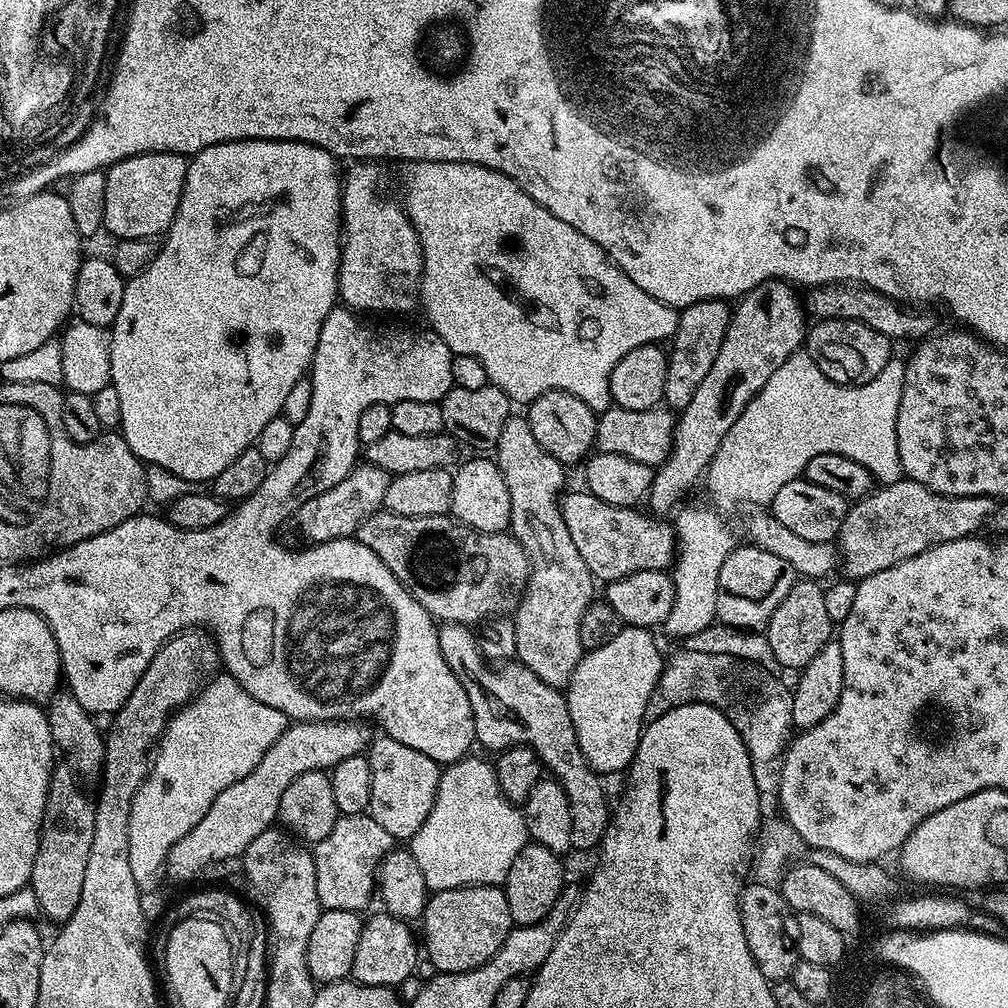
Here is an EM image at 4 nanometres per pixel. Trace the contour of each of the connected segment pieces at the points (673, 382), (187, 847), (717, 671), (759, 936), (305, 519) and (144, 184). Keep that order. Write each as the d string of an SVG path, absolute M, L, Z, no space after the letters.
M723 300L694 302L680 312L676 335L670 340L673 349L668 352L668 369L664 387L663 403L669 409L685 408L690 403L690 398L694 398L694 390L698 390L710 366L714 366L714 358L718 358L718 350L722 350L722 342L726 338L732 313L733 309Z
M302 720L289 723L282 738L278 738L278 742L274 742L274 746L270 746L270 750L262 754L262 762L258 762L258 766L254 766L254 770L250 770L246 778L234 782L234 786L226 786L226 790L222 790L222 794L214 798L214 806L206 810L206 818L202 818L202 822L198 822L198 826L194 826L194 830L190 830L186 838L178 838L178 842L174 842L166 865L167 879L169 876L172 880L192 880L196 875L199 877L204 868L210 866L210 862L243 856L246 846L250 846L250 842L254 842L258 834L277 823L279 803L290 784L306 772L331 770L338 762L361 755L374 739L374 728L372 732L371 727L373 728L371 723L363 720Z
M681 647L679 651L663 661L661 676L658 678L657 685L654 686L653 693L650 694L647 715L655 718L687 704L709 704L722 710L722 714L730 718L734 730L738 730L750 754L750 762L754 770L754 786L758 786L760 819L763 821L776 818L780 807L780 765L794 732L792 688L784 685L777 673L766 670L761 664L756 664L752 660L734 658L730 654L701 654L699 650L690 650L685 647Z
M748 882L740 889L740 917L742 934L746 934L746 946L769 982L791 980L792 971L798 962L798 949L790 939L790 928L784 925L786 905L779 887L771 884Z
M367 462L357 463L337 485L330 486L312 500L303 502L296 513L287 520L287 527L292 527L293 534L304 546L355 537L360 523L375 512L381 511L384 495L391 481L392 477L386 470Z
M147 152L112 165L106 172L106 232L116 240L163 237L174 222L187 169L188 160L173 152Z

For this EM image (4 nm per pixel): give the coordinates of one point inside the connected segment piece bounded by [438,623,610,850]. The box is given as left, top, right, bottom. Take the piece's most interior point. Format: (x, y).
(510, 705)

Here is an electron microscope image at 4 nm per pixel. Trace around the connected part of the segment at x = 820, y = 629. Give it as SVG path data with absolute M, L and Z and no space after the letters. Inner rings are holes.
M797 579L790 594L786 594L782 602L778 602L778 610L774 610L774 614L768 619L766 635L770 650L774 650L774 658L781 669L805 668L810 658L814 658L814 654L818 654L818 650L822 650L822 646L826 646L826 642L834 636L833 622L826 615L824 588L815 580Z

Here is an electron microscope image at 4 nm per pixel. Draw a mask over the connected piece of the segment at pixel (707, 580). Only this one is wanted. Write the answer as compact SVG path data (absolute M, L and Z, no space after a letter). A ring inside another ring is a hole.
M801 350L795 352L790 358L786 358L786 362L782 362L782 366L778 366L778 370L774 370L774 374L770 374L770 382L766 382L766 386L762 386L760 393L748 403L746 410L742 410L738 422L734 422L734 426L730 426L726 438L722 438L722 446L718 446L714 458L708 463L706 484L708 480L708 500L712 504L696 504L693 508L681 507L679 509L679 512L681 511L680 517L674 520L676 559L670 575L674 582L676 601L673 608L670 609L670 614L664 620L662 625L663 631L666 630L670 635L677 636L677 638L683 638L690 634L698 634L698 630L706 630L706 626L714 623L717 619L716 595L718 594L718 574L722 570L722 562L726 562L726 558L738 544L738 540L732 537L732 528L728 525L728 516L734 515L743 504L760 504L756 506L771 505L774 494L778 494L778 490L782 490L782 486L786 486L786 482L799 480L803 477L804 467L806 466L806 462L810 462L810 458L814 458L818 454L842 454L846 458L854 458L854 462L862 462L862 466L866 466L866 470L870 470L873 481L879 482L881 485L893 484L902 479L904 476L904 467L898 458L896 423L898 422L898 402L902 398L902 386L904 385L904 365L905 361L903 359L893 358L888 361L888 365L870 382L866 382L865 384L839 384L830 378L826 378L826 374L822 374L822 370L818 370L818 366L812 360L811 356L808 355L807 351Z

